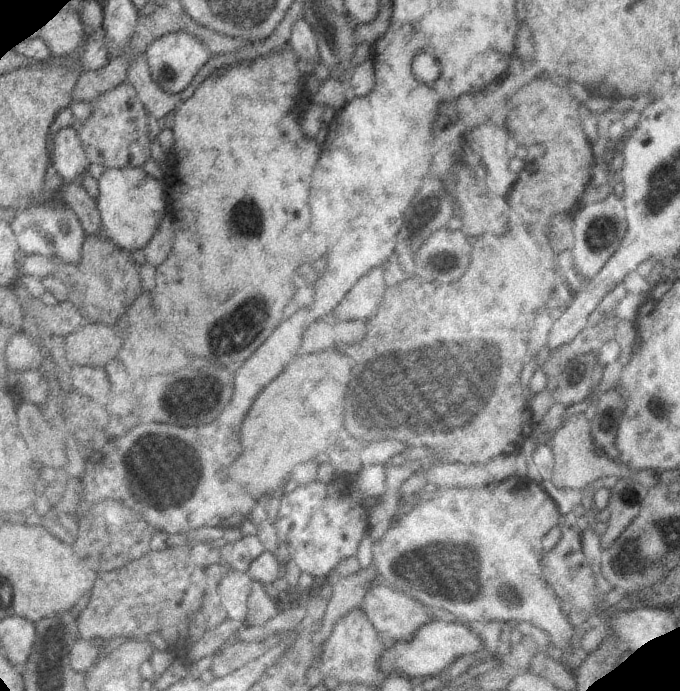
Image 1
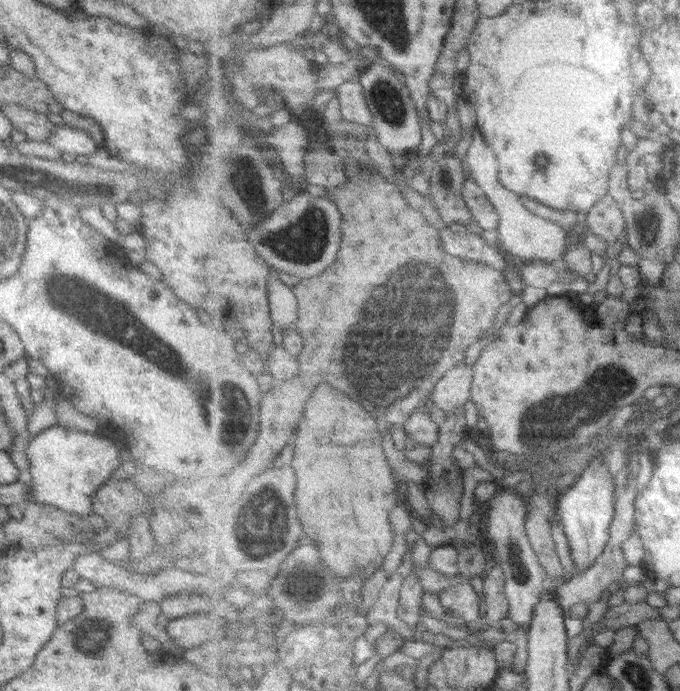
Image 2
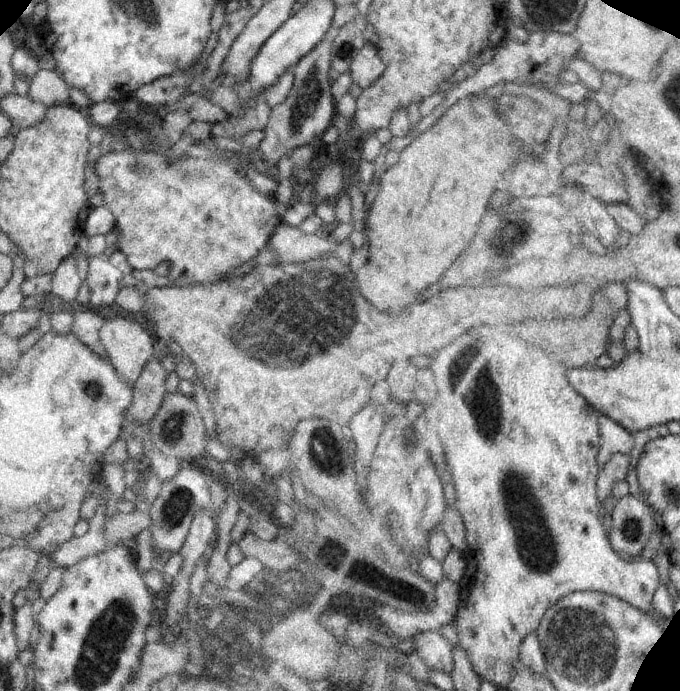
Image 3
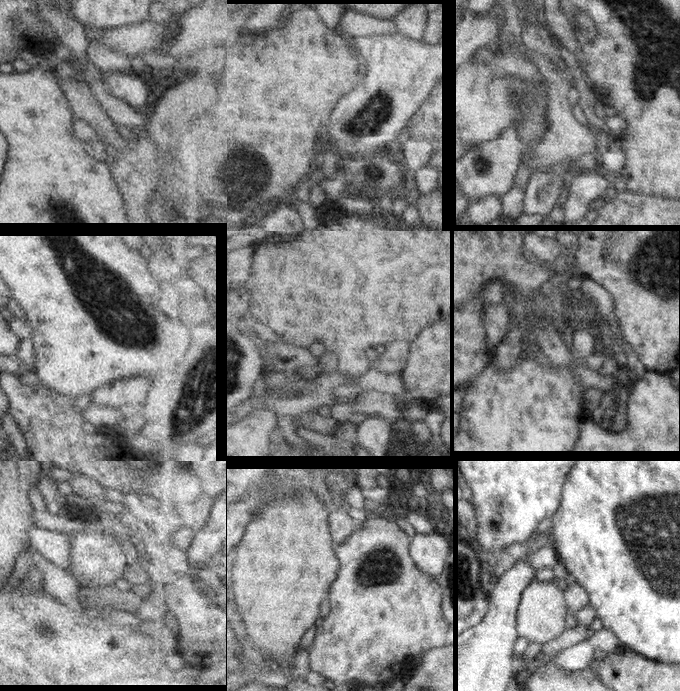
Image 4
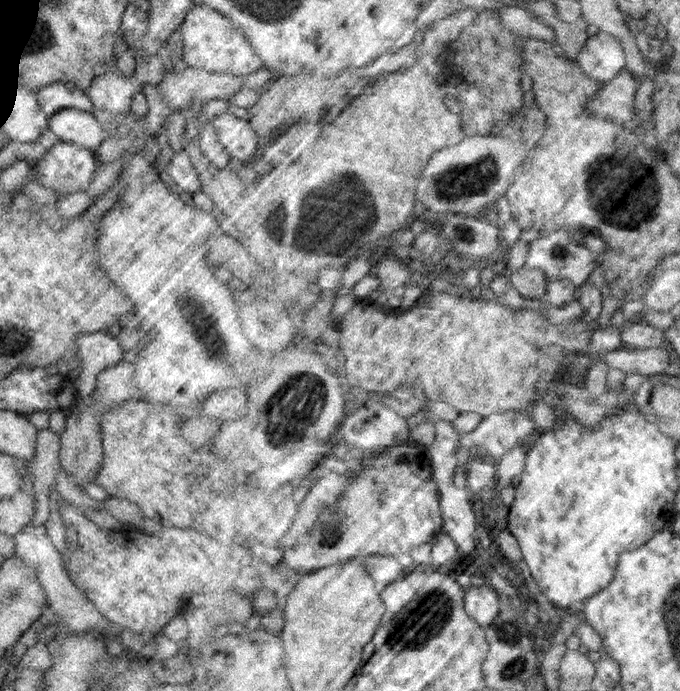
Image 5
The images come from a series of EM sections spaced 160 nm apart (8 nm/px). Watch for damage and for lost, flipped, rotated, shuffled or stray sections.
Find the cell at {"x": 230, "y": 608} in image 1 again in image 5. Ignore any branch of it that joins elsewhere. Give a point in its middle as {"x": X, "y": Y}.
{"x": 482, "y": 603}

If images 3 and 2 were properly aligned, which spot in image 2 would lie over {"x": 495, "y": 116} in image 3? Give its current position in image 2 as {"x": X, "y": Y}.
{"x": 336, "y": 622}

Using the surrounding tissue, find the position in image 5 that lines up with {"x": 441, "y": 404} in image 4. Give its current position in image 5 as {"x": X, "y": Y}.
{"x": 511, "y": 477}

